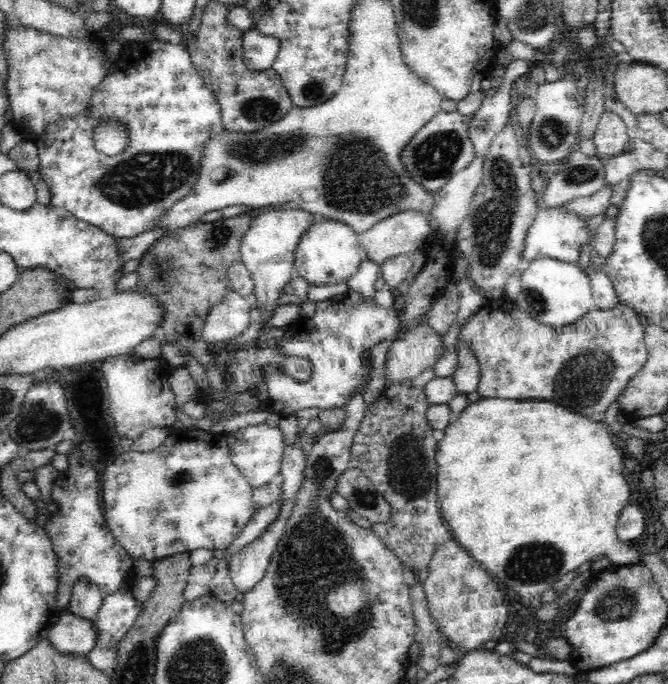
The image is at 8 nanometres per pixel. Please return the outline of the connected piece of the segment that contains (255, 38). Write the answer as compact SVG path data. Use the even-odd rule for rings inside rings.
M255 29L247 31L242 42L244 61L250 69L270 69L276 60L281 42L276 37L258 33Z

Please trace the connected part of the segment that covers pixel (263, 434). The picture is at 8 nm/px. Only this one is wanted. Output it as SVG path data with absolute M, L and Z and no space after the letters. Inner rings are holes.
M264 422L246 426L246 428L237 428L231 433L224 434L225 437L231 439L228 441L232 452L231 460L253 490L261 489L280 474L287 433L288 431L281 427L270 426Z

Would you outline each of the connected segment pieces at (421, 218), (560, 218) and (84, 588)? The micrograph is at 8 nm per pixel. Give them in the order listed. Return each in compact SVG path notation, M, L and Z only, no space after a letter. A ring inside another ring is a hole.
M404 211L390 215L362 232L360 246L371 262L382 264L389 258L423 249L430 234L426 215Z
M552 205L547 208L540 208L536 218L525 234L526 246L523 258L525 260L534 260L535 257L554 257L554 260L572 262L578 260L580 256L580 244L588 246L588 230L584 228L586 222L580 220L580 217L589 217L578 215L568 211L564 205Z
M82 577L75 582L67 609L78 618L95 622L96 614L102 606L103 597L104 594L98 586Z

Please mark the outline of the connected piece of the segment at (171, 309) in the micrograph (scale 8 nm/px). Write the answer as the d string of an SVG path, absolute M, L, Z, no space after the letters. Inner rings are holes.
M245 211L231 218L200 221L189 228L170 231L139 258L140 264L135 270L138 273L137 287L140 291L160 295L168 309L159 329L166 343L182 345L183 342L176 342L178 336L187 340L201 339L200 330L210 308L220 304L233 290L226 264L241 260L243 233L250 226L252 215L253 212Z

